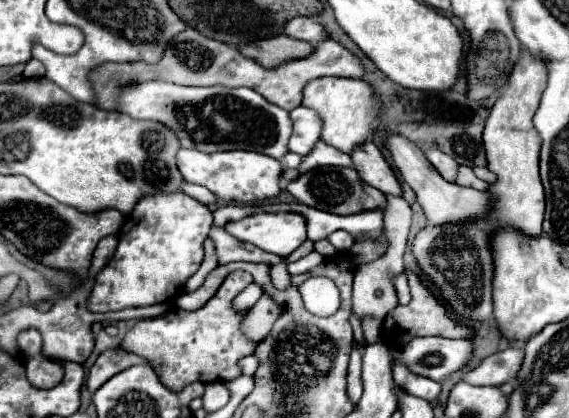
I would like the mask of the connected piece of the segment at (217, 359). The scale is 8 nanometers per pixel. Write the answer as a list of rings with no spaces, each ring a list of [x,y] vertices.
[[[231,272],[217,294],[199,310],[187,312],[183,308],[171,308],[163,316],[149,318],[137,322],[121,340],[119,348],[125,352],[137,354],[151,362],[159,380],[171,388],[179,390],[191,382],[215,382],[217,378],[233,380],[241,376],[241,368],[237,368],[237,360],[253,354],[255,342],[247,340],[239,326],[243,314],[237,314],[231,306],[233,298],[243,292],[251,284],[251,276],[247,272]]]

